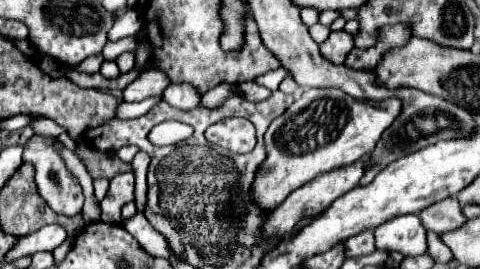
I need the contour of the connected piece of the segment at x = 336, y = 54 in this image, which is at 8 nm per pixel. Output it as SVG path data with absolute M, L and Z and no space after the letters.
M332 31L330 37L320 45L320 53L324 53L324 57L330 57L330 61L344 63L346 55L352 51L352 47L354 47L354 39L350 33Z

